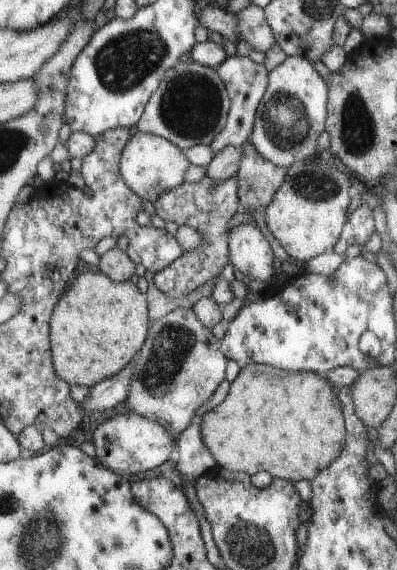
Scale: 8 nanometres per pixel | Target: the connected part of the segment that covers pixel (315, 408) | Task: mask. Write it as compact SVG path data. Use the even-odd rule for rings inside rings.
M256 363L241 369L221 403L199 418L199 432L203 446L219 468L243 472L247 476L263 471L272 479L284 479L292 483L303 479L309 481L317 472L327 468L345 447L346 435L342 406L323 376L307 371L279 370Z

